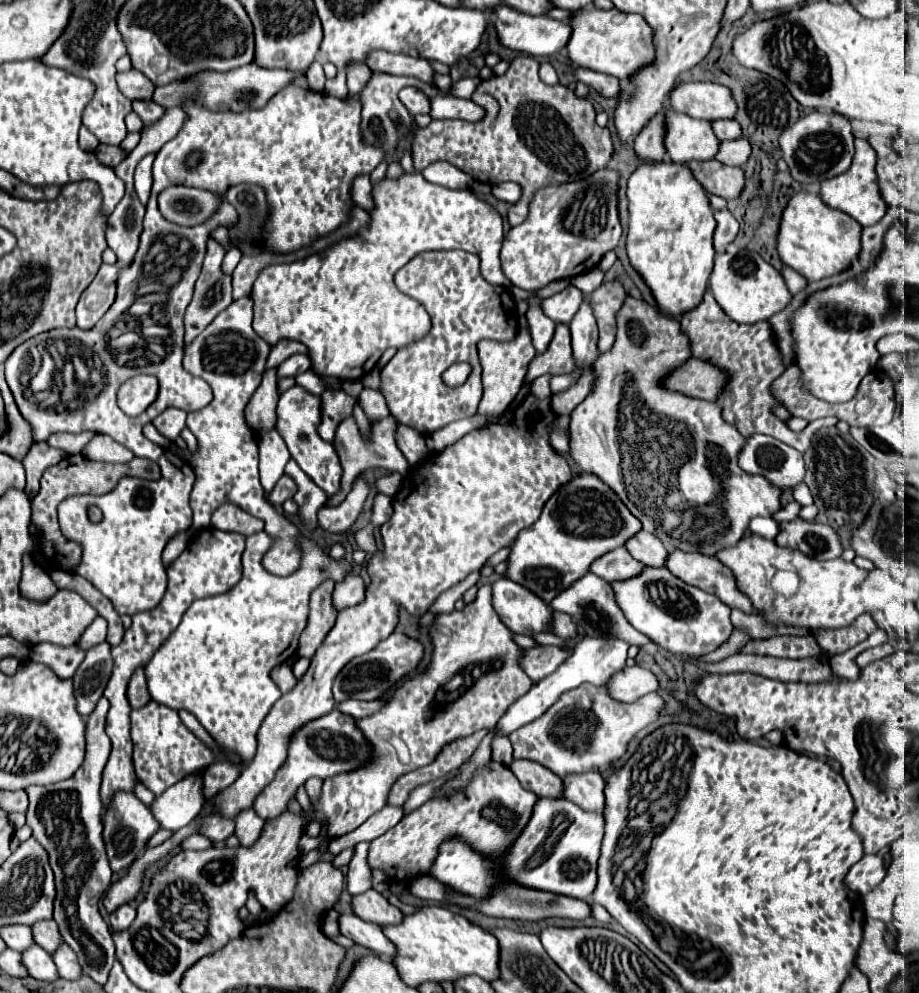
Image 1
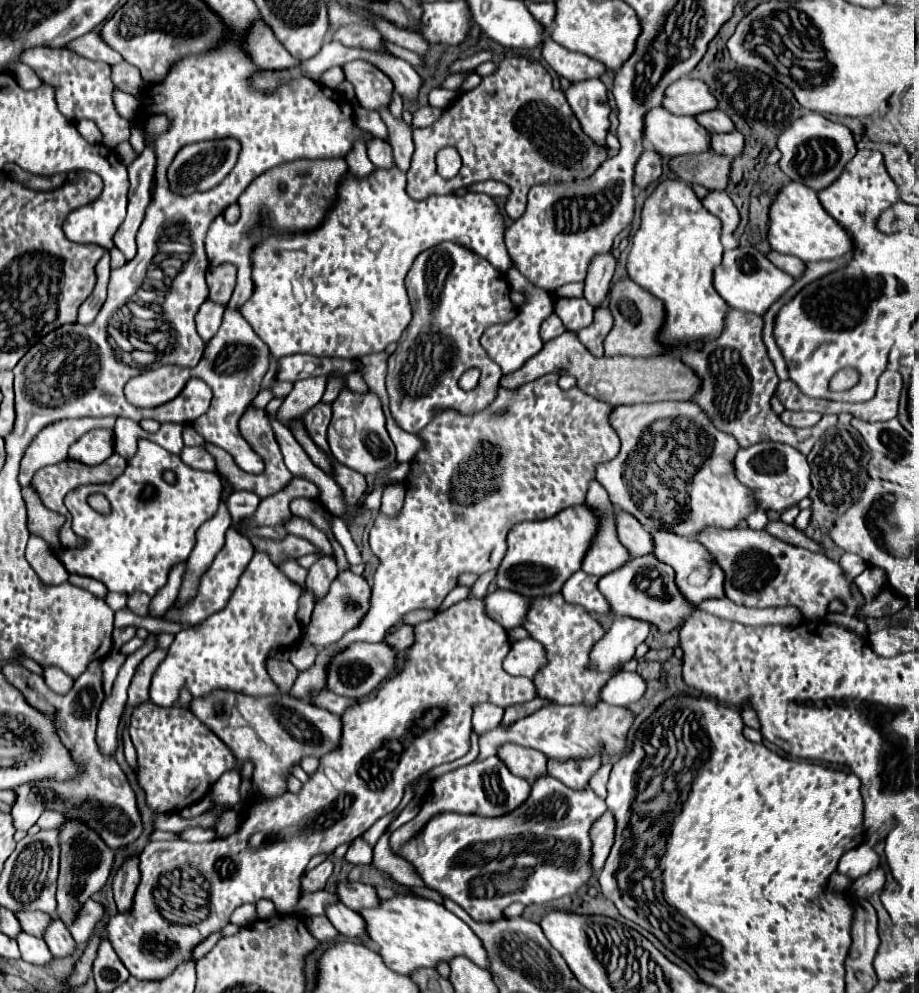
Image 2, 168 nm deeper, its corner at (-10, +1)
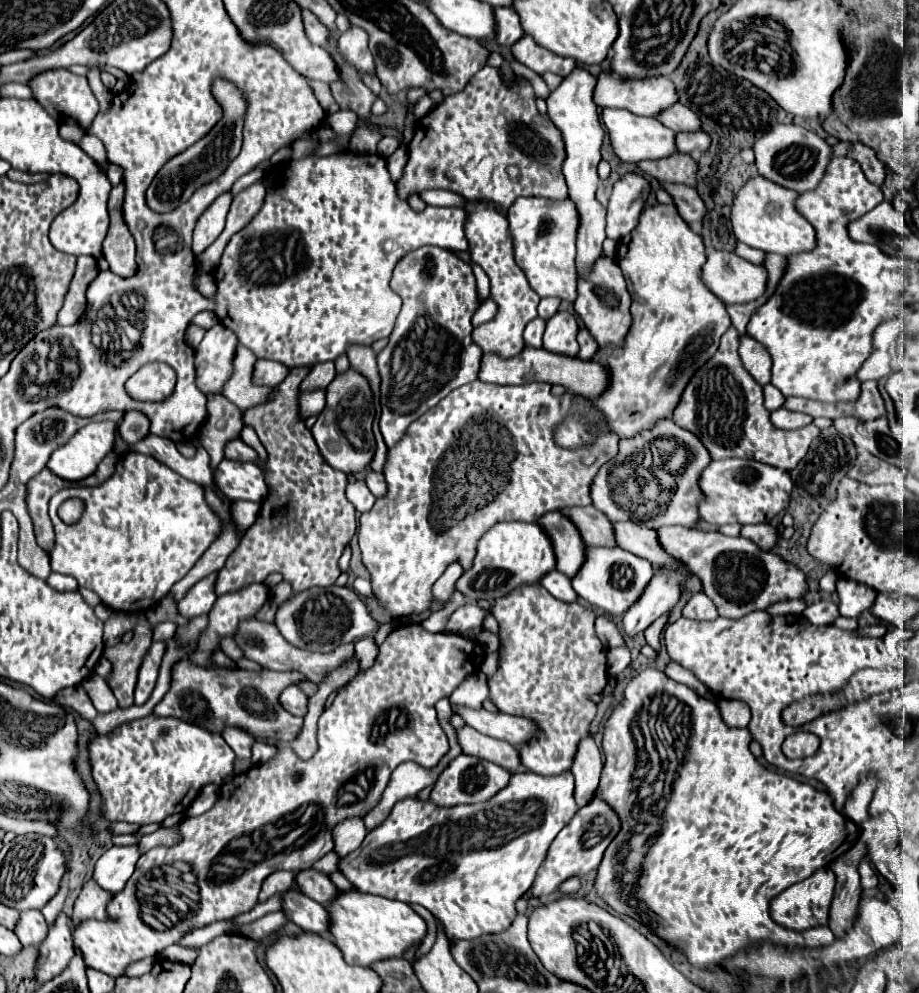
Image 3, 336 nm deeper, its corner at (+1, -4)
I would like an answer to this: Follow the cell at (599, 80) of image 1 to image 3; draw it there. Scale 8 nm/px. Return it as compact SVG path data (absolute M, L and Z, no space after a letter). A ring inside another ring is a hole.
M524 34L514 46L512 46L512 54L514 58L528 66L530 70L534 70L536 74L546 74L546 72L554 72L554 74L560 74L560 76L568 76L574 68L576 68L576 62L574 58L562 58L542 46L538 46L528 34Z

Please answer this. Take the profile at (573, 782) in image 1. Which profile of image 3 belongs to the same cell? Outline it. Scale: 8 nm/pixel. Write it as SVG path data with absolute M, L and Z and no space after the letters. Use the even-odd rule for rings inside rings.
M520 586L494 600L492 614L500 624L500 664L494 678L488 678L490 700L498 712L530 718L538 728L534 738L518 748L520 762L534 774L558 776L570 770L578 742L588 736L588 726L596 716L596 704L588 696L602 692L608 682L606 650L594 632L594 612L580 602L556 600L542 586Z

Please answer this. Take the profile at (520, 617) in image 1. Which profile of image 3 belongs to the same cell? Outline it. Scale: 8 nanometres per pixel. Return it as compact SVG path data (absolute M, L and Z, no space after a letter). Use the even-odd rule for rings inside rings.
M464 604L450 614L444 632L462 634L470 628L482 628L486 614L488 614L488 610L482 610L478 604Z

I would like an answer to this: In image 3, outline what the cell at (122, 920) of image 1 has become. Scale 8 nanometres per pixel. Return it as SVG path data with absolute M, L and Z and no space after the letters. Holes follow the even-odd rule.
M132 844L132 846L112 846L96 862L94 880L104 890L108 890L112 894L118 894L126 886L128 878L132 876L138 858L140 858L138 844Z

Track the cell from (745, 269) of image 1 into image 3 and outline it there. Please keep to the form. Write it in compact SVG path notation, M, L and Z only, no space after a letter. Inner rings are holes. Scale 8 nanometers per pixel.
M716 250L708 254L702 280L724 304L744 304L756 300L766 288L766 270L734 252Z

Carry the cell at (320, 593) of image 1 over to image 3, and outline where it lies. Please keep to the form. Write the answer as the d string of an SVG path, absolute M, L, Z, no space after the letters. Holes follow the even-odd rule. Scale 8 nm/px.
M312 366L290 368L290 374L274 386L266 402L242 412L244 426L256 430L268 452L262 468L268 496L262 500L256 522L218 570L218 582L214 586L218 596L262 582L272 572L280 572L284 580L292 584L294 592L312 586L328 586L330 582L324 580L340 576L338 558L356 532L356 510L344 494L348 476L334 470L322 458L312 432L298 418L296 394L310 370Z

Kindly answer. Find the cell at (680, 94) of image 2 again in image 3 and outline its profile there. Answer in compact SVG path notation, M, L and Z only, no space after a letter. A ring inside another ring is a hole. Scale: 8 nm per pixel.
M610 70L600 72L598 74L598 84L594 88L594 102L600 108L626 108L632 114L640 114L640 116L656 116L660 110L672 106L678 102L678 94L674 90L674 84L664 78L618 78L616 74L612 74Z

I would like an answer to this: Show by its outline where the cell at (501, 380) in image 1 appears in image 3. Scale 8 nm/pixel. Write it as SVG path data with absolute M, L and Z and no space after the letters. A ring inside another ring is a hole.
M466 202L464 210L466 214L466 240L470 242L470 260L478 264L490 278L490 298L496 302L498 312L488 322L488 342L504 346L488 346L488 352L496 352L504 358L516 356L524 348L522 332L530 320L538 316L536 308L540 302L540 296L528 286L528 280L520 266L514 260L514 246L508 232L508 220L502 212L492 208L486 202Z

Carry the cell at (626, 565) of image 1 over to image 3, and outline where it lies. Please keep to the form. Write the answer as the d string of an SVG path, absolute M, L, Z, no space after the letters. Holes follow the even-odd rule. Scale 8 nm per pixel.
M560 512L544 514L538 524L550 534L550 540L554 542L554 556L558 558L556 570L574 576L584 560L584 542L578 532L578 528Z

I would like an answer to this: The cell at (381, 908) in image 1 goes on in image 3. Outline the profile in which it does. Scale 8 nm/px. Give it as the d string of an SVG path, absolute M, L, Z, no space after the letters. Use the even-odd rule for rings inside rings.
M306 868L306 870L298 872L294 876L294 882L302 894L306 894L308 898L312 898L320 904L326 904L328 900L334 900L338 896L338 890L330 882L330 878L314 868Z

